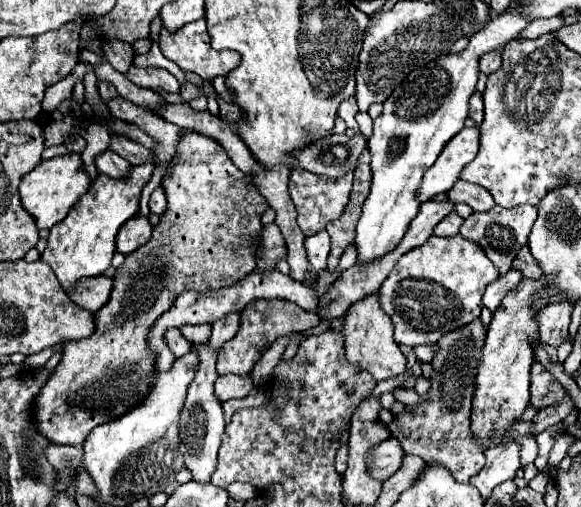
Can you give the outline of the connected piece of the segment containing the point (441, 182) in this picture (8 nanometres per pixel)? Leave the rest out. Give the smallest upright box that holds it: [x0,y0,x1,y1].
[419,128,479,202]

